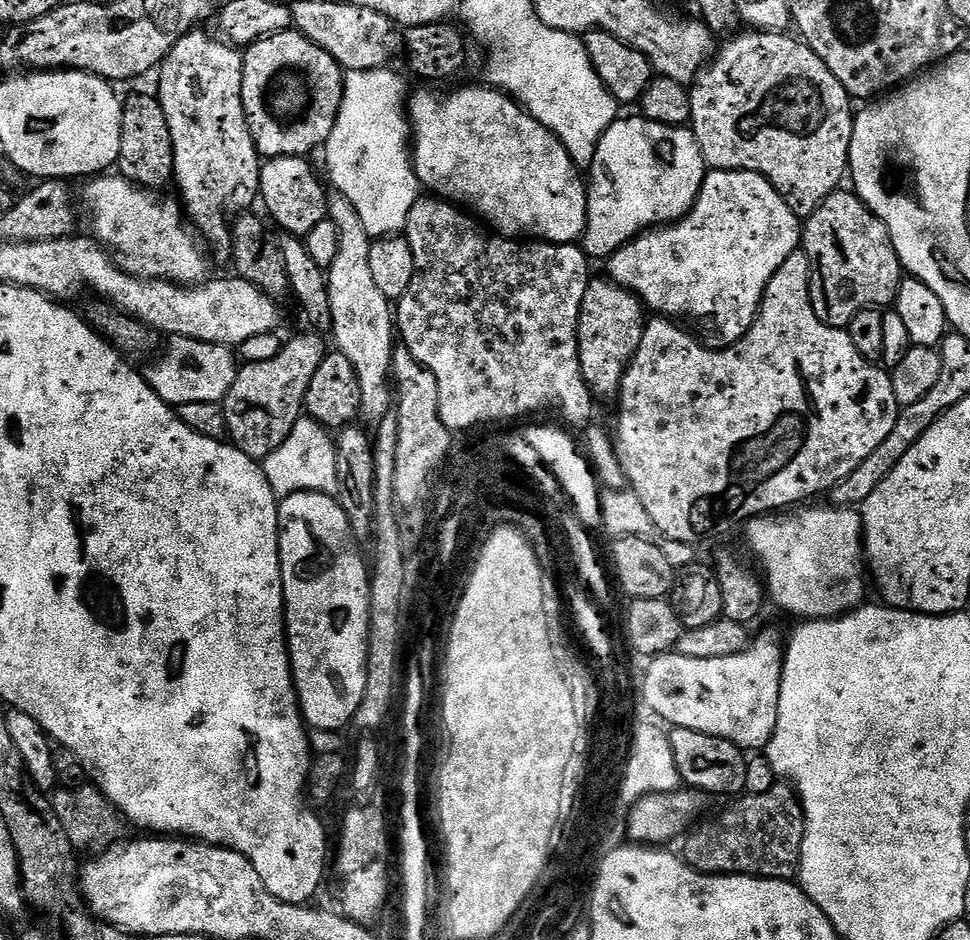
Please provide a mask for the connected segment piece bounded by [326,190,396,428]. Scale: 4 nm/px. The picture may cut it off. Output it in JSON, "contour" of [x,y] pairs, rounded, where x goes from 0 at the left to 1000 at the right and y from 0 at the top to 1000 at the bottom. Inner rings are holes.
{"contour":[[[339,203],[337,233],[342,234],[344,240],[348,240],[348,271],[336,287],[342,336],[342,360],[346,362],[347,373],[360,381],[366,397],[369,398],[370,414],[373,420],[372,448],[378,454],[386,455],[403,439],[406,432],[406,417],[402,407],[404,371],[408,366],[406,330],[403,320],[390,307],[381,288],[381,262],[385,252],[377,249],[377,240],[373,240],[373,232],[369,232],[369,223],[365,223],[365,215],[361,215],[361,211],[357,211],[352,204]]]}

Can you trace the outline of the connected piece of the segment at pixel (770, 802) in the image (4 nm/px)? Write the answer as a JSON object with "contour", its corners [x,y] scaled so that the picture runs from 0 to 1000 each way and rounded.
{"contour":[[[802,832],[790,845],[768,846],[758,855],[755,869],[746,868],[739,877],[723,876],[704,890],[705,918],[727,930],[816,936],[825,921],[825,901],[829,890],[829,870],[820,838],[811,832]]]}

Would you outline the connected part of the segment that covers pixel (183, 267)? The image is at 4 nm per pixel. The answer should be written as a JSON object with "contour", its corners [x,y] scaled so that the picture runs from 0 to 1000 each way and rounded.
{"contour":[[[104,185],[88,196],[87,221],[95,233],[94,250],[119,269],[129,289],[146,298],[175,298],[191,304],[215,297],[214,281],[206,269],[207,256],[180,212],[164,213],[164,207],[123,185]]]}

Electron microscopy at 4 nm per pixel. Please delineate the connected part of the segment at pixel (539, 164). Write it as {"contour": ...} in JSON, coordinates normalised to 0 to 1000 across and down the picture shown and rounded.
{"contour":[[[506,93],[499,94],[474,94],[471,98],[466,98],[463,102],[453,102],[449,98],[429,98],[424,99],[419,112],[421,116],[421,127],[423,129],[423,161],[425,164],[425,176],[429,182],[429,187],[433,191],[434,201],[441,200],[446,210],[461,213],[475,222],[481,223],[488,231],[494,232],[506,246],[525,253],[547,253],[553,257],[563,260],[594,260],[601,252],[602,241],[606,235],[606,202],[603,188],[599,180],[595,179],[593,172],[588,168],[584,155],[563,134],[540,118],[527,102]]]}

